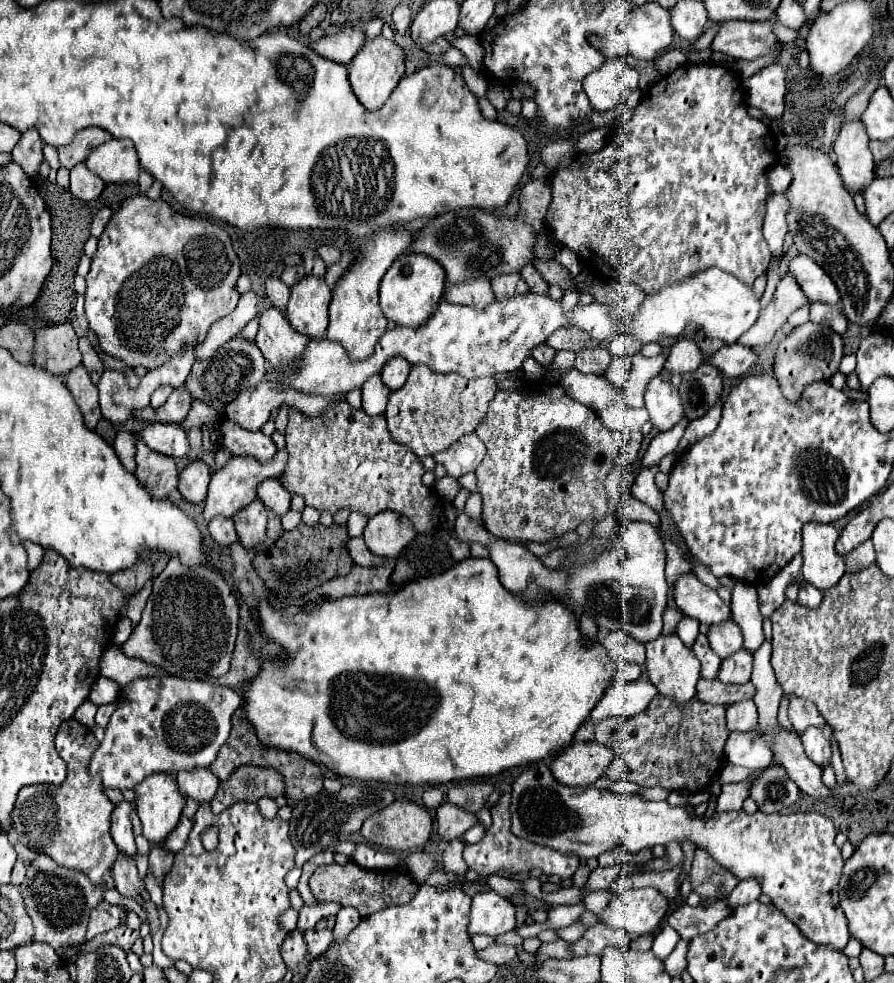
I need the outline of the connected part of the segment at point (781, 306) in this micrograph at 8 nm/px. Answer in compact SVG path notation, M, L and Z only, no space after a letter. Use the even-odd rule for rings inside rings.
M791 275L781 277L771 301L767 303L767 307L761 311L757 323L745 333L741 335L741 339L737 339L739 345L745 347L765 347L777 329L781 329L787 321L787 317L803 307L809 299L805 299L805 293L801 291L801 287L797 287L795 279L791 279Z

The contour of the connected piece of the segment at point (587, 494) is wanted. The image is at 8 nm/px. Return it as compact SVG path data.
M537 385L537 387L519 389L519 391L497 391L495 399L489 405L487 419L475 431L487 447L487 453L481 461L481 465L475 469L477 491L483 497L483 523L485 523L485 529L489 533L493 533L495 537L503 537L503 539L551 543L551 541L559 539L561 535L573 531L583 521L601 521L601 519L605 519L605 515L609 511L609 499L607 499L607 491L605 491L605 477L613 469L613 459L615 459L617 449L615 449L615 443L613 443L611 435L599 435L601 431L603 431L603 423L597 417L597 413L593 409L585 407L583 403L575 401L573 397L569 397L567 391L561 385Z

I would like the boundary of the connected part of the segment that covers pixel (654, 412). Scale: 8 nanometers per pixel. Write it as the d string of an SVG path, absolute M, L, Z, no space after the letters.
M661 377L651 379L645 391L645 407L657 431L669 431L679 421L685 419L685 411L681 407L681 397L677 387L665 383Z

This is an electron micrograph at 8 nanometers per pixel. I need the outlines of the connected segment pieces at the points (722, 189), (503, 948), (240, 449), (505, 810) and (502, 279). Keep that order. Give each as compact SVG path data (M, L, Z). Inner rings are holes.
M710 62L695 63L695 65L681 65L677 71L673 71L669 77L663 77L659 83L655 83L643 97L643 101L637 105L635 115L631 121L621 125L611 141L591 153L591 155L577 155L569 167L557 169L551 179L553 199L547 209L547 227L551 235L571 251L575 251L587 265L593 265L601 275L617 281L627 281L639 285L647 295L653 295L657 287L663 287L665 283L677 283L681 279L687 279L689 275L701 273L709 267L719 267L721 271L727 271L745 283L753 283L759 275L763 275L771 261L771 251L767 247L767 241L763 237L763 217L765 217L765 205L771 197L771 187L767 181L769 169L773 169L779 161L775 141L771 137L769 127L753 119L747 113L747 103L744 99L744 91L740 86L740 77L730 68L724 65L716 65Z
M489 945L485 949L475 949L477 955L489 963L495 963L495 965L503 965L503 963L509 963L517 953L515 953L515 947L511 945Z
M221 417L219 427L223 431L221 445L229 449L233 455L253 455L259 461L267 461L277 451L271 437L263 435L261 431L245 431L243 427L237 427L237 423L225 417Z
M507 793L491 809L491 817L493 817L493 825L485 831L483 839L475 845L465 843L465 849L463 849L463 859L467 867L477 871L479 875L487 877L493 873L503 873L509 877L521 877L521 875L527 875L533 867L539 867L545 875L557 875L561 879L569 879L579 867L579 859L575 855L563 855L551 847L529 843L527 839L519 839L509 831L511 821L509 821L509 795Z
M519 273L497 275L497 277L491 279L491 285L493 285L493 291L495 291L495 299L517 297L517 295L525 295L529 291Z

